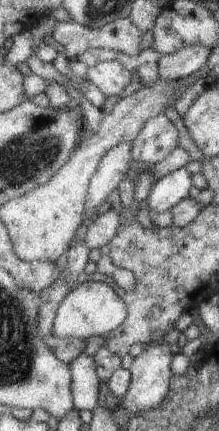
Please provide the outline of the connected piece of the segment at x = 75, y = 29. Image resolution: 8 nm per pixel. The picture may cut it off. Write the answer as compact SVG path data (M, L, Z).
M128 18L114 20L101 28L89 28L79 23L59 21L51 36L65 47L68 59L76 58L88 48L105 48L137 56L142 33Z

